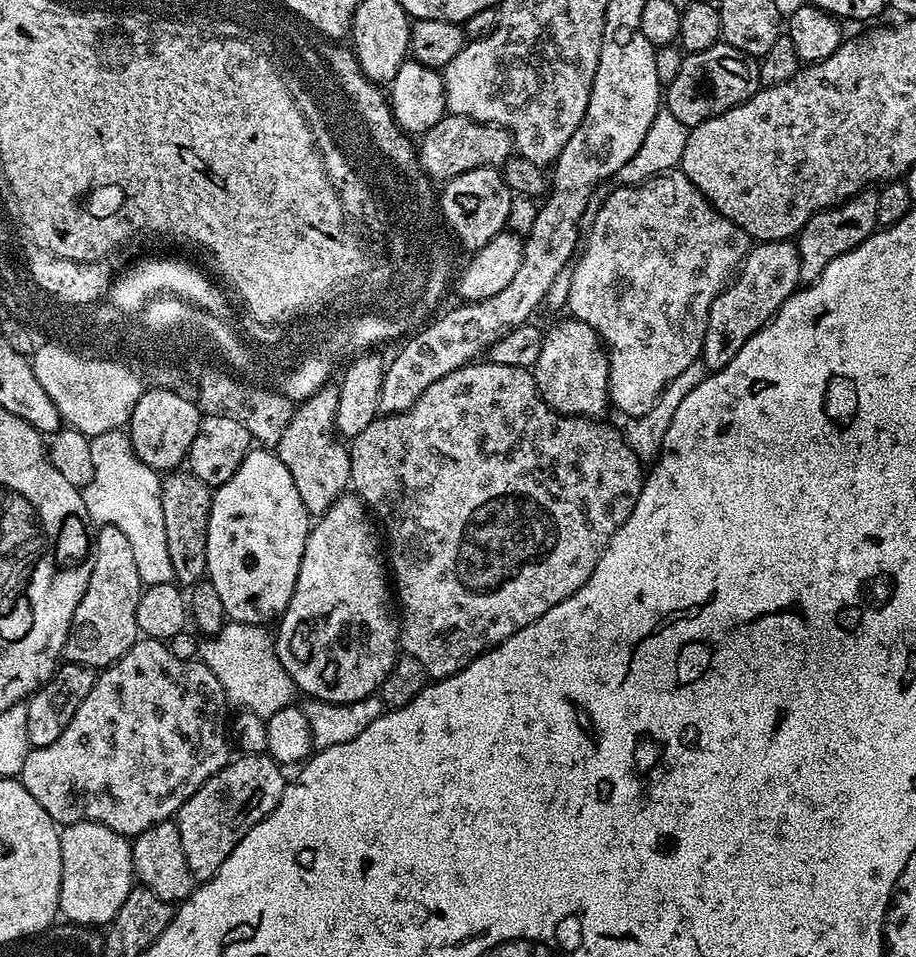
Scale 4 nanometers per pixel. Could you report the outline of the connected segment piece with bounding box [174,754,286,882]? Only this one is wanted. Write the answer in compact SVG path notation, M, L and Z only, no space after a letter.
M240 754L238 756L237 760L236 757L229 759L225 768L218 770L218 774L209 778L181 806L174 817L178 826L178 834L182 834L182 850L186 850L186 866L190 866L193 881L203 882L214 878L218 874L222 862L226 862L226 858L230 858L230 850L234 850L234 846L238 846L238 842L242 842L242 838L246 838L246 834L255 824L269 816L274 810L274 806L278 806L278 798L282 798L286 776L280 773L283 772L281 765L267 754Z

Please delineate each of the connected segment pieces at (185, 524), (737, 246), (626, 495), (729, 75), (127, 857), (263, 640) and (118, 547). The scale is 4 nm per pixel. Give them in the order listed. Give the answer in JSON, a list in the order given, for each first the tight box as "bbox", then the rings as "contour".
[{"bbox":[160,470,213,586],"contour":[[[172,470],[160,486],[162,522],[166,522],[166,550],[170,550],[170,566],[174,566],[177,585],[191,586],[207,573],[206,538],[210,526],[213,489],[191,470]]]},{"bbox":[567,170,750,418],"contour":[[[679,170],[661,172],[659,176],[654,176],[651,180],[644,181],[643,184],[619,187],[605,198],[604,205],[597,210],[596,217],[592,220],[592,225],[589,228],[587,225],[582,247],[579,249],[578,255],[571,265],[570,275],[567,277],[567,280],[569,279],[568,308],[572,311],[569,313],[575,319],[590,325],[596,331],[596,335],[600,337],[608,354],[608,398],[611,407],[613,409],[616,407],[618,411],[625,412],[625,417],[631,418],[646,414],[646,410],[650,410],[650,406],[654,406],[654,402],[660,397],[662,390],[674,378],[678,378],[678,374],[682,374],[682,370],[686,370],[686,366],[697,363],[703,346],[708,311],[711,310],[711,304],[716,296],[733,279],[734,273],[743,264],[745,256],[750,251],[750,238],[739,226],[730,222],[730,218],[726,218],[719,212],[696,189],[694,182],[690,182],[690,178],[686,178],[686,174]]]},{"bbox":[351,362,646,680],"contour":[[[469,362],[446,374],[446,378],[438,378],[438,382],[426,386],[422,395],[405,412],[377,415],[376,420],[362,430],[362,434],[351,437],[351,491],[364,501],[377,521],[384,520],[384,528],[388,531],[386,552],[390,557],[394,592],[400,595],[400,608],[404,611],[404,621],[401,619],[398,624],[398,640],[407,655],[422,662],[429,677],[445,680],[458,674],[470,661],[478,659],[480,653],[497,648],[503,640],[518,634],[518,630],[530,626],[542,618],[542,614],[558,606],[558,602],[573,596],[587,582],[590,574],[594,574],[594,566],[598,566],[598,558],[602,558],[610,538],[614,538],[622,522],[630,518],[646,479],[645,469],[644,472],[640,469],[643,468],[642,462],[634,450],[630,450],[623,431],[604,422],[600,418],[563,416],[555,412],[536,391],[536,377],[529,369]]]},{"bbox":[666,42,761,126],"contour":[[[721,42],[710,46],[710,50],[685,55],[674,82],[666,86],[666,110],[678,122],[695,126],[746,102],[761,87],[759,63],[742,54],[742,50],[734,50],[734,46]]]},{"bbox":[60,820,134,926],"contour":[[[83,820],[67,825],[60,834],[62,850],[62,882],[60,883],[60,912],[65,921],[89,926],[107,926],[114,914],[126,902],[126,894],[134,887],[132,870],[132,845],[129,837],[110,830],[110,826],[93,820]]]},{"bbox":[202,623,294,718],"contour":[[[225,623],[219,633],[202,644],[202,663],[222,682],[227,703],[267,718],[293,703],[294,685],[276,653],[273,633],[255,624]]]},{"bbox":[63,524,142,670],"contour":[[[109,524],[103,525],[97,532],[100,533],[97,536],[95,533],[94,547],[90,552],[92,568],[87,569],[86,590],[72,615],[72,625],[64,643],[63,659],[73,664],[86,664],[93,670],[103,670],[115,660],[121,660],[137,642],[136,611],[142,585],[138,574],[138,562],[134,562],[134,546],[130,546],[130,538],[126,538],[122,530]]]}]

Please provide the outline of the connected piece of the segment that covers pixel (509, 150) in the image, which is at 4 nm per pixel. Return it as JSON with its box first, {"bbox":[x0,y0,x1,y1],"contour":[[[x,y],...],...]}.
{"bbox":[419,114,514,182],"contour":[[[451,114],[444,115],[419,140],[420,168],[432,182],[453,180],[458,178],[458,174],[466,174],[466,170],[503,165],[514,152],[512,138],[505,128],[497,128],[494,124],[480,124],[477,120]]]}

